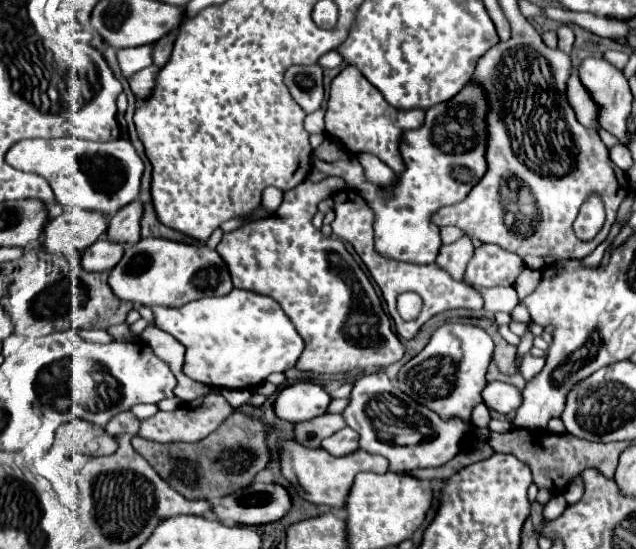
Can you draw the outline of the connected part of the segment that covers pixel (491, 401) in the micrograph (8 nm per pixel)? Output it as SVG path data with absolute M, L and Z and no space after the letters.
M488 382L482 390L482 400L488 408L500 414L508 414L520 406L522 392L506 382Z

